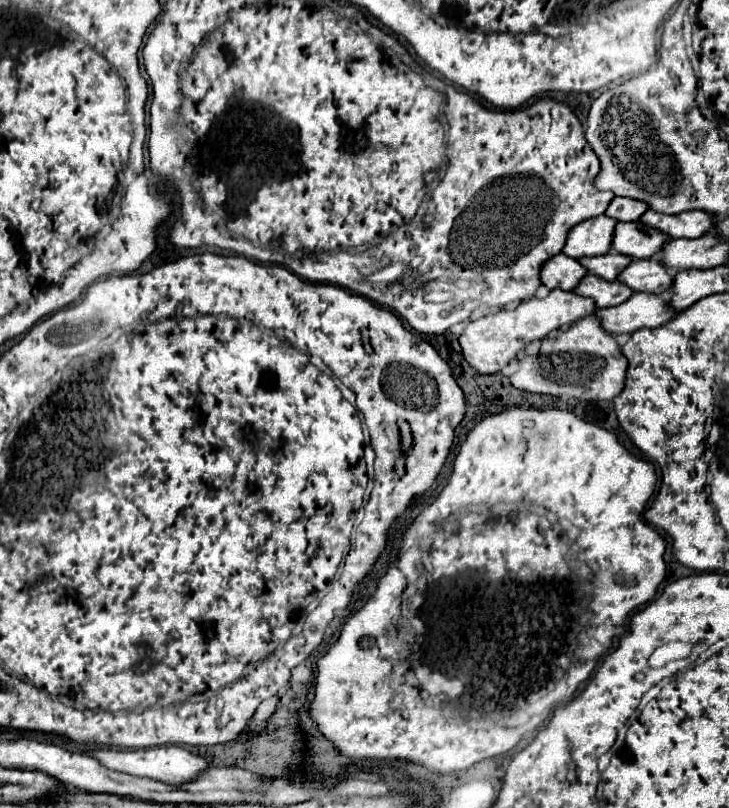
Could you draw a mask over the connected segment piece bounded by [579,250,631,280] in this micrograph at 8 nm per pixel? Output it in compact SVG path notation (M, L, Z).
M611 250L605 256L593 256L593 258L581 258L579 260L589 274L597 274L605 280L617 280L617 274L621 274L621 270L625 270L625 266L631 264L629 256L621 256L615 250Z

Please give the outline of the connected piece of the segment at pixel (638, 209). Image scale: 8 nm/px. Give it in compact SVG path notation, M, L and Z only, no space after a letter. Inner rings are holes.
M613 198L613 202L607 208L607 216L619 220L619 222L635 222L649 210L649 204L637 202L635 198Z

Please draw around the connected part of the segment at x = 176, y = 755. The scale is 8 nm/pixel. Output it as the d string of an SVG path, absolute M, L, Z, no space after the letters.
M159 746L159 748L149 748L149 750L125 750L125 752L115 752L115 750L97 750L97 752L89 752L91 756L95 756L99 762L103 762L103 766L123 772L123 774L131 774L131 776L141 776L141 778L153 778L159 782L169 782L169 784L181 784L181 782L191 782L191 778L199 778L207 768L207 760L191 754L189 750L181 748L181 746Z

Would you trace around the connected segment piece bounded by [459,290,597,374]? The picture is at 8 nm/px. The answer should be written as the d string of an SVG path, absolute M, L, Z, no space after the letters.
M551 290L547 298L531 298L521 302L515 310L505 310L497 314L483 316L467 324L463 334L459 336L461 352L465 360L479 372L479 374L495 374L505 368L515 356L525 350L525 346L533 340L545 338L551 330L569 326L579 318L595 314L597 306L589 298L581 298L575 292L565 290Z

